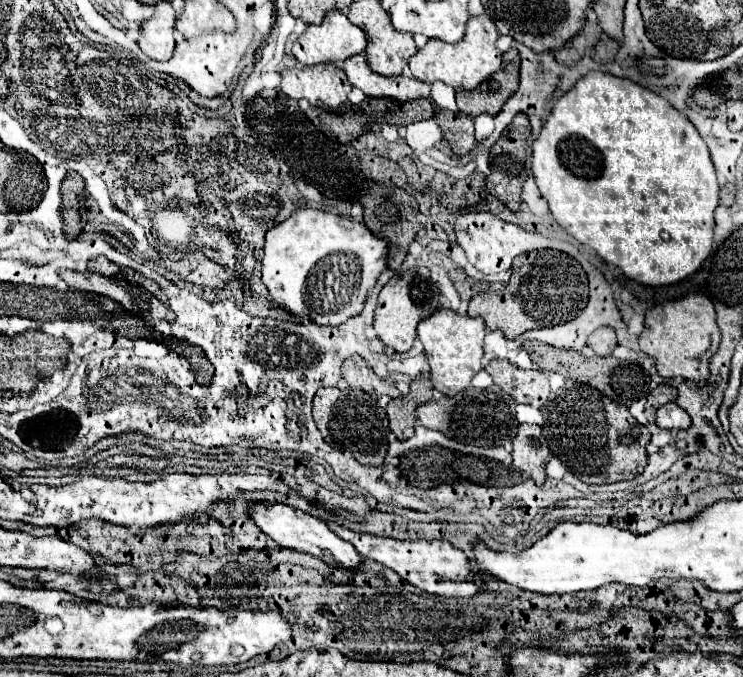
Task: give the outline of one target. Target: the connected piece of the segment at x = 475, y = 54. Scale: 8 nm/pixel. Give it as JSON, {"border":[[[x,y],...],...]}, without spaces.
{"border":[[[471,16],[467,22],[467,34],[459,44],[445,44],[445,42],[429,40],[427,46],[421,48],[409,60],[409,70],[413,78],[427,82],[427,84],[433,84],[439,80],[453,88],[475,90],[483,80],[487,80],[501,66],[501,54],[495,48],[497,38],[499,38],[497,28],[489,16],[477,16],[477,18]]]}

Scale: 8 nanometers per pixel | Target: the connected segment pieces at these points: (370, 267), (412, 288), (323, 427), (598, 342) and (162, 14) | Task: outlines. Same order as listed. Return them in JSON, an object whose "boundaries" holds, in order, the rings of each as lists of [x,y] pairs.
{"boundaries":[[[[295,210],[285,222],[277,224],[265,234],[261,280],[267,286],[271,298],[291,314],[305,314],[319,326],[341,326],[349,318],[361,314],[369,290],[375,286],[379,274],[387,268],[387,244],[383,238],[375,238],[365,224],[353,222],[345,216],[335,216],[323,210]]],[[[425,266],[411,268],[411,274],[391,278],[383,286],[375,310],[375,332],[381,338],[381,342],[385,346],[391,346],[395,352],[407,352],[417,336],[417,324],[439,310],[439,298],[441,294],[435,282],[429,278],[429,268]]],[[[319,388],[313,400],[313,418],[323,434],[323,440],[337,450],[347,450],[357,462],[369,466],[381,466],[387,454],[389,422],[383,408],[379,408],[377,398],[361,390],[339,390],[339,388]]],[[[603,326],[603,328],[597,328],[591,336],[589,336],[589,342],[587,342],[597,356],[609,356],[613,352],[613,348],[617,346],[617,336],[615,336],[615,330]]],[[[159,2],[159,6],[155,6],[153,18],[143,22],[141,26],[139,48],[153,60],[159,62],[169,60],[175,48],[175,40],[173,40],[175,22],[177,22],[177,14],[171,2]]]]}

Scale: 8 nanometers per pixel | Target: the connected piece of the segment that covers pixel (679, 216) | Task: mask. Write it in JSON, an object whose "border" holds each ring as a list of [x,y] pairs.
{"border":[[[591,72],[583,76],[571,92],[559,98],[555,104],[551,118],[545,122],[539,138],[533,142],[533,154],[531,154],[531,170],[537,180],[537,186],[543,194],[543,198],[549,202],[549,210],[553,218],[557,220],[559,226],[563,226],[575,240],[581,244],[593,248],[607,264],[613,264],[621,268],[621,272],[639,284],[645,286],[669,286],[675,284],[691,274],[695,274],[705,258],[711,254],[713,248],[713,228],[715,228],[715,218],[713,212],[719,206],[719,184],[715,176],[715,166],[711,162],[707,144],[699,136],[697,128],[681,114],[677,112],[665,98],[653,94],[647,88],[641,88],[639,84],[625,80],[625,78],[615,78],[603,72]]]}

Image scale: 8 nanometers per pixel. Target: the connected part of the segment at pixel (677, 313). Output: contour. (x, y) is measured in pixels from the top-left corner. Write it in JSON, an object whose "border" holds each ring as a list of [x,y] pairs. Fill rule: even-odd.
{"border":[[[689,294],[681,300],[669,300],[669,302],[661,302],[657,304],[651,312],[647,312],[645,316],[645,330],[639,336],[639,346],[641,350],[651,356],[655,360],[657,372],[663,378],[685,378],[697,386],[707,386],[709,382],[709,356],[707,352],[715,354],[717,346],[721,340],[721,330],[717,326],[717,318],[715,318],[715,308],[711,304],[709,298],[705,298],[703,294]]]}

